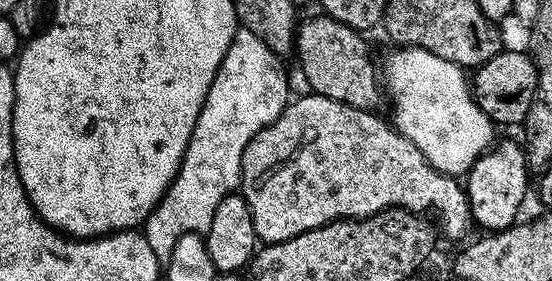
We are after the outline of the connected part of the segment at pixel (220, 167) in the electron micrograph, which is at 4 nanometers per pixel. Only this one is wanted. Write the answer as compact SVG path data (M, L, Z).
M244 29L234 30L231 45L225 50L223 61L215 73L215 81L207 93L207 101L203 101L199 121L195 121L195 129L191 133L191 141L187 145L187 153L183 157L179 173L165 191L165 196L158 201L157 208L143 224L145 240L147 245L151 245L151 253L155 253L158 264L164 265L171 261L171 249L175 249L175 241L179 241L185 231L204 233L211 225L211 217L215 217L219 201L240 188L241 162L251 137L274 123L291 99L285 76L287 67L281 63L284 62L268 45L259 41L255 33Z

